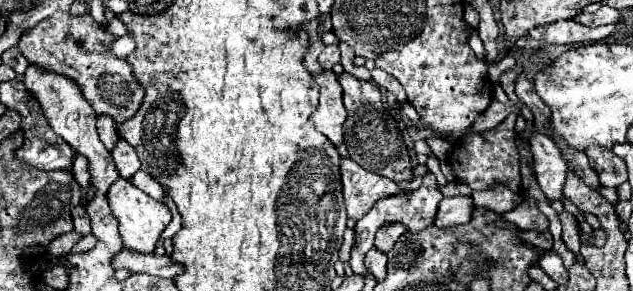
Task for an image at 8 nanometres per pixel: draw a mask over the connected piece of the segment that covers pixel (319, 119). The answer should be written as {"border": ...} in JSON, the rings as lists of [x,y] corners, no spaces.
{"border":[[[326,70],[320,76],[314,76],[320,86],[320,104],[318,112],[312,116],[312,122],[318,132],[322,132],[334,146],[344,142],[344,122],[346,110],[342,104],[342,88],[332,70]]]}

